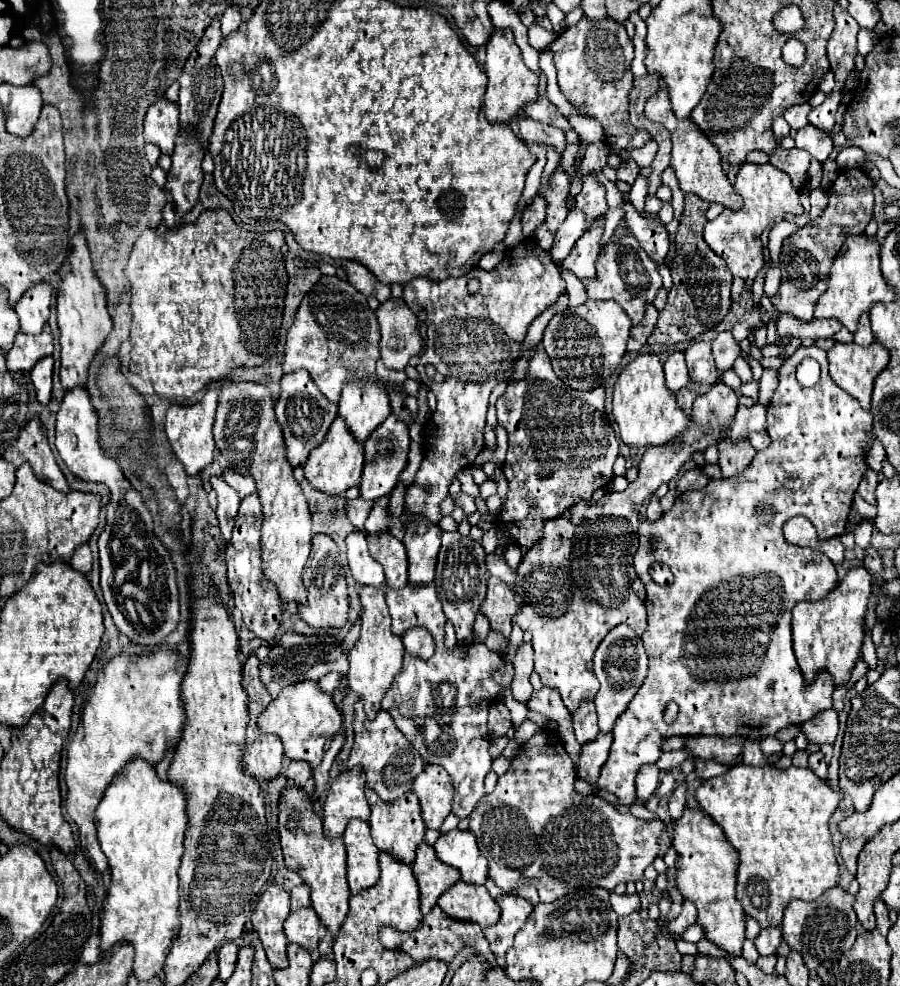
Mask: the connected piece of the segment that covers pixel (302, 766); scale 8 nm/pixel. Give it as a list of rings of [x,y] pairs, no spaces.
[[[293,760],[293,762],[289,764],[285,776],[291,778],[291,780],[295,780],[295,784],[303,786],[303,788],[307,790],[307,794],[315,794],[315,778],[313,778],[313,768],[311,768],[311,764],[307,764],[307,762],[303,762],[303,760],[299,760],[299,762]]]

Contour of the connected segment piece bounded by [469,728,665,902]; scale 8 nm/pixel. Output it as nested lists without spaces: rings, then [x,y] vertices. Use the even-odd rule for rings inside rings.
[[[541,728],[541,730],[535,732],[535,736],[533,736],[529,742],[525,742],[525,744],[521,746],[519,754],[511,760],[509,770],[499,778],[495,790],[493,790],[491,794],[485,794],[485,796],[481,798],[481,802],[477,804],[477,808],[471,812],[471,816],[469,816],[469,820],[471,820],[471,822],[469,822],[469,830],[475,834],[481,854],[489,860],[489,878],[491,878],[503,892],[513,892],[513,890],[519,890],[519,888],[523,888],[523,886],[535,886],[537,892],[539,892],[541,902],[555,902],[555,900],[563,898],[565,894],[571,894],[571,892],[575,892],[575,890],[579,890],[579,888],[595,888],[595,886],[601,886],[601,888],[613,890],[619,882],[629,882],[629,880],[637,882],[637,880],[641,880],[645,868],[647,868],[649,864],[653,864],[653,860],[657,858],[659,838],[661,838],[661,834],[665,832],[665,824],[663,824],[663,822],[657,822],[657,820],[639,820],[639,818],[635,818],[635,816],[629,814],[629,812],[619,812],[613,804],[609,804],[605,798],[601,798],[601,796],[597,796],[597,794],[589,794],[589,796],[579,794],[579,792],[573,788],[575,780],[577,780],[577,778],[575,778],[573,762],[569,760],[567,752],[565,752],[563,740],[561,740],[553,730],[547,732],[545,728]]]

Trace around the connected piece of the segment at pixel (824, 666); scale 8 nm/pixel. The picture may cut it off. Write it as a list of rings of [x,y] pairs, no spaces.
[[[857,566],[847,570],[845,578],[823,600],[795,604],[793,650],[807,682],[813,682],[817,670],[827,670],[835,678],[837,686],[849,680],[849,672],[861,654],[865,638],[865,612],[869,596],[871,596],[871,574],[863,566]]]

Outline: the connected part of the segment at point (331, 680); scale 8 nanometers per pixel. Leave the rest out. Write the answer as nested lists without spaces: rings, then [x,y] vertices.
[[[331,672],[331,674],[327,674],[327,676],[323,676],[323,678],[319,680],[319,686],[321,686],[325,692],[333,692],[333,690],[339,686],[341,680],[343,680],[343,674]]]

